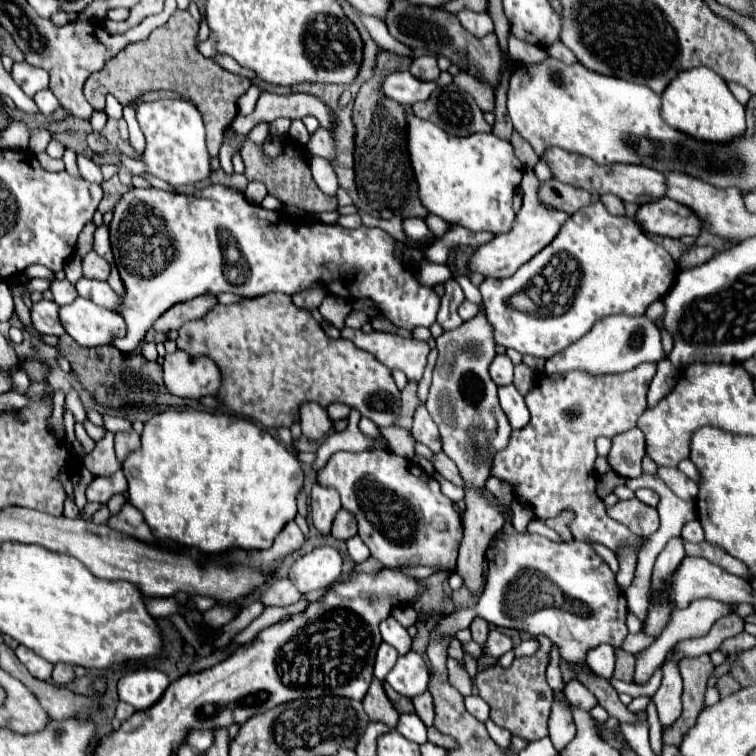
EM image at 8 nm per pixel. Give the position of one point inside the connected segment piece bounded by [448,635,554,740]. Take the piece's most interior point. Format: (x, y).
(520, 699)

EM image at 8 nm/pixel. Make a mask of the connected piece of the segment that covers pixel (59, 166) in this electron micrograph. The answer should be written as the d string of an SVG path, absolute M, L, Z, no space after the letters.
M40 152L40 154L38 154L38 160L40 160L40 164L42 164L46 170L50 170L50 172L60 172L60 170L64 170L64 162L50 158L46 152Z

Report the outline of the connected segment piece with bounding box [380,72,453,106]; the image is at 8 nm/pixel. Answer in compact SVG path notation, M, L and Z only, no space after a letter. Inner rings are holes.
M392 72L380 86L384 96L390 96L390 100L396 100L398 104L412 106L416 102L428 100L428 96L434 92L436 86L444 86L453 82L453 76L448 72L442 72L442 76L436 82L422 82L416 80L410 72Z

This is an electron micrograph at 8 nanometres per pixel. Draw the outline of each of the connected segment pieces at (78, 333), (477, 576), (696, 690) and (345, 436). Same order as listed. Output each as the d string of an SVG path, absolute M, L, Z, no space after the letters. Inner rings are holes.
M84 298L62 306L60 320L66 332L84 348L112 346L116 336L124 336L124 318L118 312L100 308Z
M466 490L466 514L464 514L464 538L460 544L460 556L458 556L458 566L456 572L462 576L464 586L472 592L472 596L480 596L484 588L484 552L494 538L494 534L504 526L504 516L492 508L476 490Z
M702 654L696 658L682 658L678 664L680 676L684 680L684 694L682 694L682 714L676 724L664 728L662 744L678 746L686 730L696 722L698 714L704 710L704 694L708 686L708 678L714 672L714 664L710 654Z
M351 409L347 428L342 432L334 432L325 440L316 452L317 458L312 468L318 472L329 458L338 451L363 452L374 445L380 445L382 449L388 448L386 438L368 438L358 428L361 414L356 409Z

